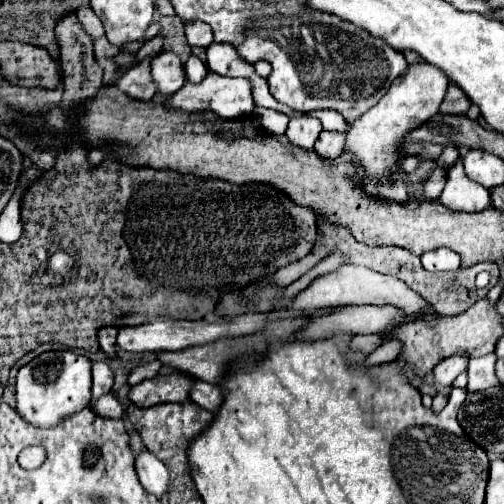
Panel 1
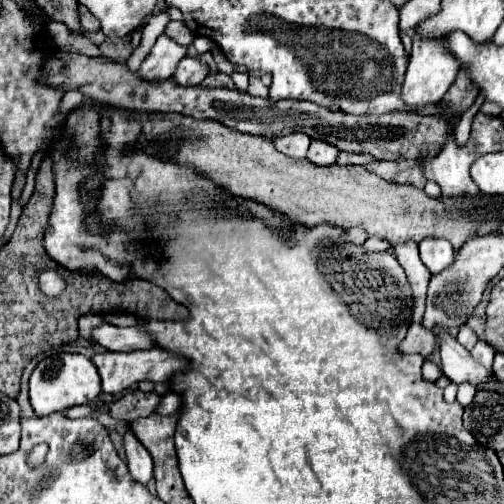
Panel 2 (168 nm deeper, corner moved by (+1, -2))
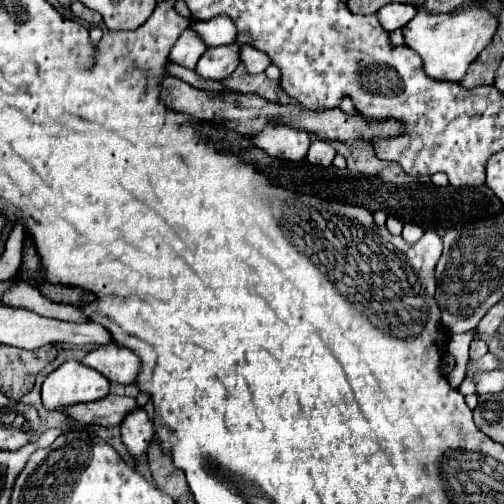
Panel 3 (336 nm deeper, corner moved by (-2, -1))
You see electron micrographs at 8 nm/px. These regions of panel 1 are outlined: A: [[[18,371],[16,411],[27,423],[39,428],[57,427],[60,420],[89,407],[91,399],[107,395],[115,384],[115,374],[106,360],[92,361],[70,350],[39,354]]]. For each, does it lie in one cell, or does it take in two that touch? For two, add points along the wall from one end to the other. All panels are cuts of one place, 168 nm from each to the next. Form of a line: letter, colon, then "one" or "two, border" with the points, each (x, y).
A: two, border (92, 361), (91, 380), (92, 398)

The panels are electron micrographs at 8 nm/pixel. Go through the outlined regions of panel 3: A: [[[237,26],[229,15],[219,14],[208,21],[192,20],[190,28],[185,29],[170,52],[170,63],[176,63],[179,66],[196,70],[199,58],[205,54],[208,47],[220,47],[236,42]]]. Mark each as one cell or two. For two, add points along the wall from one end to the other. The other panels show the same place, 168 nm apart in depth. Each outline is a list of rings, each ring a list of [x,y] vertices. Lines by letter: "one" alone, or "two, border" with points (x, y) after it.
A: two, border (190, 28), (200, 36), (208, 46)

